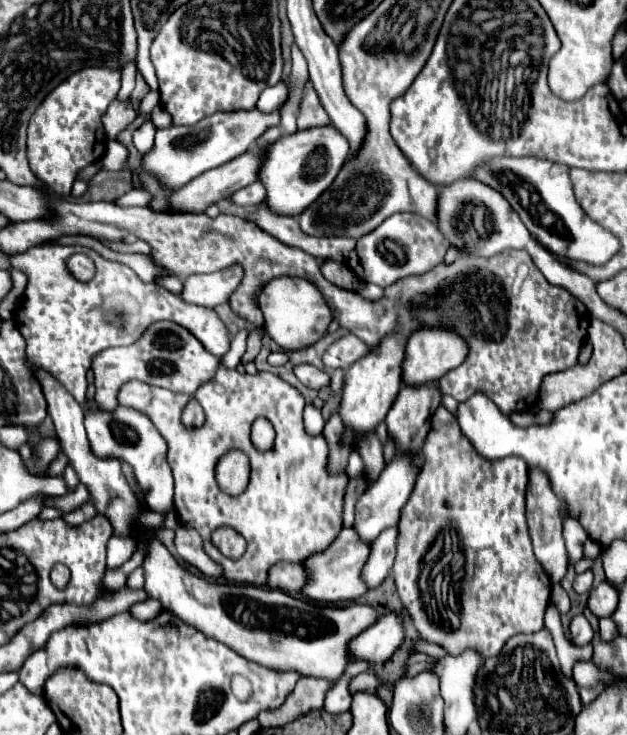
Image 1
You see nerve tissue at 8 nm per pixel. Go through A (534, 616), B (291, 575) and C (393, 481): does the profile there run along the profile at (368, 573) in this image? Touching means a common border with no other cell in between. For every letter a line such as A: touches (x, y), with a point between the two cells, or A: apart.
A: touches (395, 548)
B: apart
C: touches (382, 532)

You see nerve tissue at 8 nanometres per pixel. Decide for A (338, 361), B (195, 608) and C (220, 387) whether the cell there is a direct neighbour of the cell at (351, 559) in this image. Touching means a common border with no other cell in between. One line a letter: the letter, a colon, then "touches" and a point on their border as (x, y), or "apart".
A: apart
B: touches (335, 603)
C: touches (325, 547)

